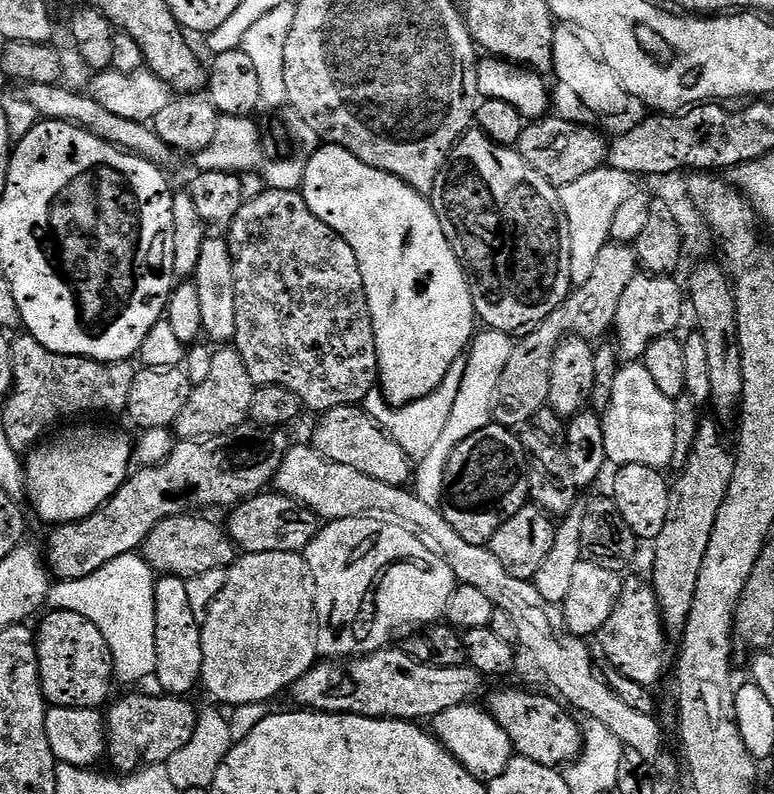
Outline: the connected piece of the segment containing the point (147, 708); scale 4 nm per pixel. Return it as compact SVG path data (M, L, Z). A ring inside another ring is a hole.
M155 695L124 696L107 709L106 760L116 767L113 769L117 773L139 772L149 764L167 765L170 757L178 754L178 750L190 742L190 734L194 734L197 705L192 705L188 698Z

